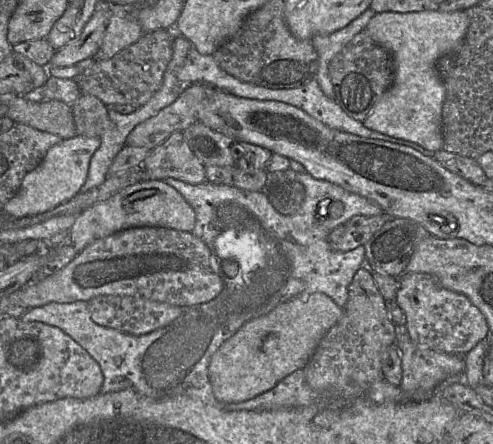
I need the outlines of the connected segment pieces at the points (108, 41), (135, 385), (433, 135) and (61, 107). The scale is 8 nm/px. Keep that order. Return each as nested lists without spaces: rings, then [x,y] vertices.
[[[113,6],[113,15],[106,28],[102,45],[93,62],[106,60],[137,42],[144,31],[135,18],[139,7]]]
[[[300,165],[284,171],[289,179],[301,183],[305,197],[299,211],[292,216],[278,213],[266,194],[250,192],[236,187],[205,181],[189,184],[174,178],[163,180],[175,188],[195,211],[196,221],[191,233],[205,242],[220,260],[232,260],[223,290],[212,300],[182,307],[182,314],[169,325],[148,334],[134,336],[116,329],[97,324],[91,317],[88,301],[72,303],[49,303],[27,310],[20,319],[24,322],[41,322],[61,329],[77,342],[99,364],[104,376],[101,393],[117,392],[132,388],[140,395],[154,400],[166,400],[178,396],[199,398],[207,405],[219,409],[219,402],[213,395],[209,365],[214,353],[233,336],[246,322],[267,314],[278,305],[302,293],[321,292],[344,308],[349,295],[348,287],[355,273],[365,265],[365,248],[359,246],[351,251],[340,252],[332,248],[329,233],[339,225],[345,225],[353,216],[375,216],[384,211],[372,200],[346,191],[339,185],[326,180],[315,179]]]
[[[464,10],[376,13],[369,21],[366,31],[390,53],[394,65],[394,80],[362,122],[363,125],[388,136],[414,142],[432,152],[442,150],[445,88],[435,64],[440,57],[460,46],[469,22],[469,16]]]
[[[18,96],[11,102],[6,116],[14,123],[55,134],[63,140],[77,136],[71,107],[59,100],[33,102]]]

